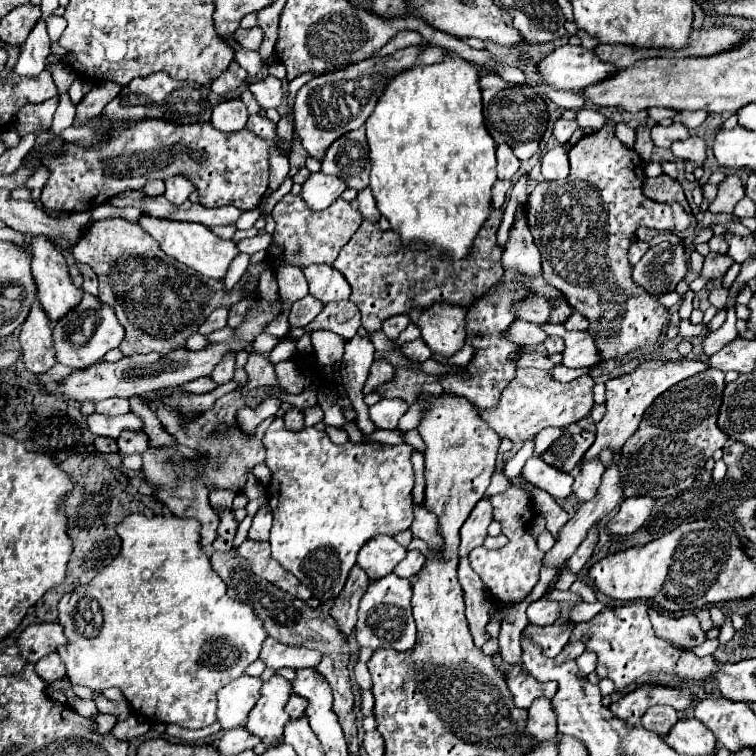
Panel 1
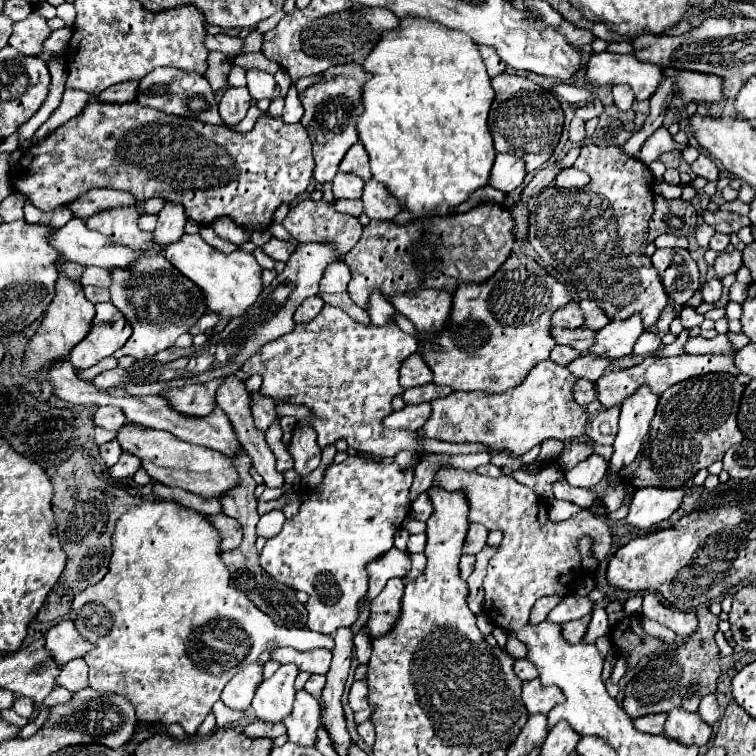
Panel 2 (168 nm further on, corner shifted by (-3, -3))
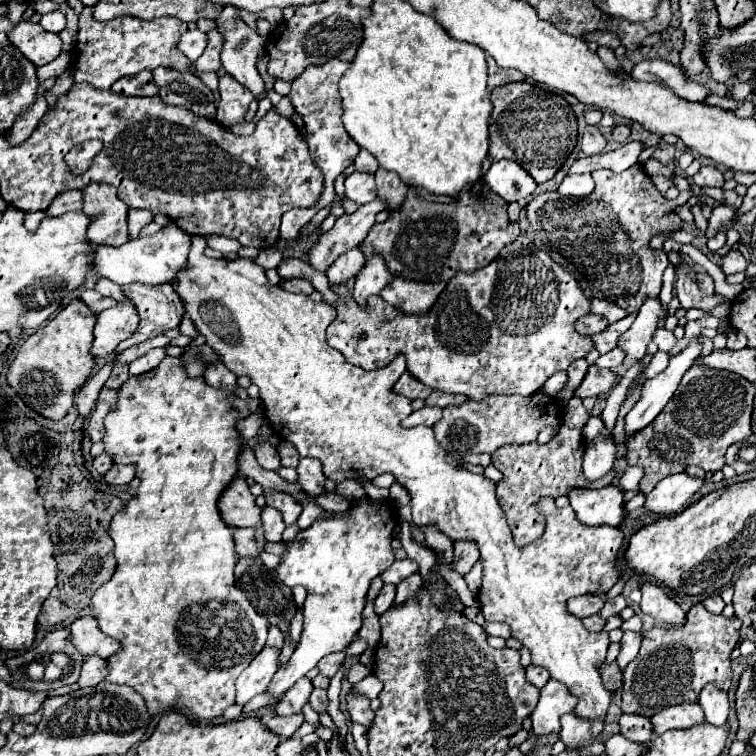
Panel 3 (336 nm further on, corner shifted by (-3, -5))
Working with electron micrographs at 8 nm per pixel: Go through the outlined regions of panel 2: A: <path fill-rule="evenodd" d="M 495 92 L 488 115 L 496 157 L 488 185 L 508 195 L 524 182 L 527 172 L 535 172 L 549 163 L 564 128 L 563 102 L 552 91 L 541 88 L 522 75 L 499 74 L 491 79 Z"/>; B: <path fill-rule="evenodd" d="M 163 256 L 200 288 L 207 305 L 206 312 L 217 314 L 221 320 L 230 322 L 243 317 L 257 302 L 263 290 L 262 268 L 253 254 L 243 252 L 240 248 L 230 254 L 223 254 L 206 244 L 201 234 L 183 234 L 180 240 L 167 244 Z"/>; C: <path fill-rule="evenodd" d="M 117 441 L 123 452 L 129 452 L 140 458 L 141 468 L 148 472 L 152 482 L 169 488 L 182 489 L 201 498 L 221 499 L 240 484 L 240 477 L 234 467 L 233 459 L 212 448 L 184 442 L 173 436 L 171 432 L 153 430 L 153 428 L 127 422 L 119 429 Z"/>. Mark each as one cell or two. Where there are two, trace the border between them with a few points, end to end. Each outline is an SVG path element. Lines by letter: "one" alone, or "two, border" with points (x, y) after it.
A: two, border (496, 153), (506, 152), (516, 155), (524, 162), (527, 171)
B: one
C: one

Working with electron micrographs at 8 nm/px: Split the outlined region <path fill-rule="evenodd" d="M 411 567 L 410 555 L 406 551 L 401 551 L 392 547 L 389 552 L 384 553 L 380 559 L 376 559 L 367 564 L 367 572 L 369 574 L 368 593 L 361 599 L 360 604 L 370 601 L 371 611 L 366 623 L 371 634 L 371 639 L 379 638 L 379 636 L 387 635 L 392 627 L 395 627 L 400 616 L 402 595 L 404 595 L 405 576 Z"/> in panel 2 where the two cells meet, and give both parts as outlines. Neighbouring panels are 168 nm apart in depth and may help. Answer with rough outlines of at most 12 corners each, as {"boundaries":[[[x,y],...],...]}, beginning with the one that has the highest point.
{"boundaries":[[[392,547],[367,564],[372,601],[392,578],[402,578],[411,567],[410,555]],[[392,578],[371,601],[371,639],[387,635],[400,616],[405,579]]]}

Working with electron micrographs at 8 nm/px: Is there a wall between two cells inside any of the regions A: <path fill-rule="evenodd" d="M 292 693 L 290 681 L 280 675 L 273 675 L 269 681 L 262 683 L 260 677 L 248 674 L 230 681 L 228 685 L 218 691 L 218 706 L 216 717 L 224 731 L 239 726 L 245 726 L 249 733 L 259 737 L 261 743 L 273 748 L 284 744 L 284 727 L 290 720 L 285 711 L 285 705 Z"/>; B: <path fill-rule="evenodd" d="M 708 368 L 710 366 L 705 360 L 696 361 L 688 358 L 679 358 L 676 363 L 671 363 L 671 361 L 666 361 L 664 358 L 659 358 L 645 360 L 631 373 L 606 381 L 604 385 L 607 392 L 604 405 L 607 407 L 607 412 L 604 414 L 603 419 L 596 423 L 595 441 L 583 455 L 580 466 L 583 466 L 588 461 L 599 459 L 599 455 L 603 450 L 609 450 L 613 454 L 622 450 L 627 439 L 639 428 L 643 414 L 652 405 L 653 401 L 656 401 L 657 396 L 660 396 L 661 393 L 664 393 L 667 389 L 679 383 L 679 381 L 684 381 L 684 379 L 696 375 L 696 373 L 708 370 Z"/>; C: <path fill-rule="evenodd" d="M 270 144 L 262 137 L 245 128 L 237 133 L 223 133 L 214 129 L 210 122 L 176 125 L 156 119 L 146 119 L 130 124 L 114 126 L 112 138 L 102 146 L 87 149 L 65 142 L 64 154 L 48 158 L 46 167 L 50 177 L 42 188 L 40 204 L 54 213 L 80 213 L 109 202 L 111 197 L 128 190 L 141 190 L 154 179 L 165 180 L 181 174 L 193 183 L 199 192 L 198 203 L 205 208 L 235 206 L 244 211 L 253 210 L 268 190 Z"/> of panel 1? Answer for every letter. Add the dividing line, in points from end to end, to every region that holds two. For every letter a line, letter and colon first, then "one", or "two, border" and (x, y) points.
A: two, border (262, 683), (257, 700), (246, 717), (245, 725)
B: one
C: one

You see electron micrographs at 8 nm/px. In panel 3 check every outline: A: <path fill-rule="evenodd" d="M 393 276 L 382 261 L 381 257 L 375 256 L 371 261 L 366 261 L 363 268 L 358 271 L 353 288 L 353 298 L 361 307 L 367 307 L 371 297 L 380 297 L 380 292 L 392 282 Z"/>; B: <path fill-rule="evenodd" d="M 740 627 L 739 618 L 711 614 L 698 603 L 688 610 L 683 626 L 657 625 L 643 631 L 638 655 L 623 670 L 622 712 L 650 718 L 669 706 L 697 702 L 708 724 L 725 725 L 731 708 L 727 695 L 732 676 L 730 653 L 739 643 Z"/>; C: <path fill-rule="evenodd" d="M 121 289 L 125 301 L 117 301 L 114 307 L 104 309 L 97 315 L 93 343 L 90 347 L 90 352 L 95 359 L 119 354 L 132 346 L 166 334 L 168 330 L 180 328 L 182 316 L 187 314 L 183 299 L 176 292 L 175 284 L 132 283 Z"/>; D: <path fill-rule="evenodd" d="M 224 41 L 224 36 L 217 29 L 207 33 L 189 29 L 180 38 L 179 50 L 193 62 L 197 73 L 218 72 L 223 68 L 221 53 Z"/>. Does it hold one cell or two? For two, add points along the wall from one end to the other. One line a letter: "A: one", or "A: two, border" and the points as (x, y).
A: one
B: two, border (726, 693), (712, 684), (707, 684), (697, 695), (697, 701)
C: two, border (125, 301), (127, 300), (135, 309), (138, 325), (131, 336), (115, 348), (114, 353)
D: two, border (207, 33), (206, 47), (195, 60), (195, 63)

